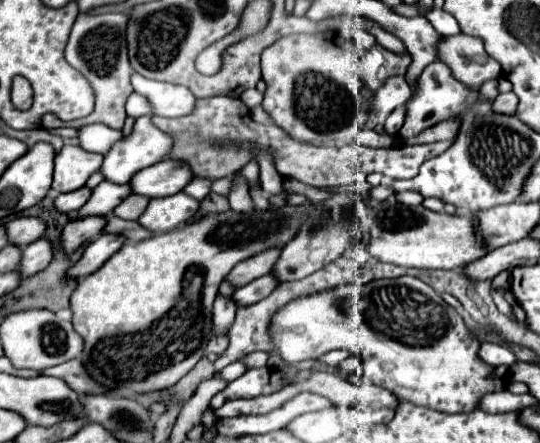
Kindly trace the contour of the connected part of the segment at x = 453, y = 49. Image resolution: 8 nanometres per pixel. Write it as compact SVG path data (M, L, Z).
M465 33L443 37L443 45L439 45L439 61L451 69L457 81L463 81L475 91L485 81L501 75L501 65L489 57L489 53L483 49L483 41Z

